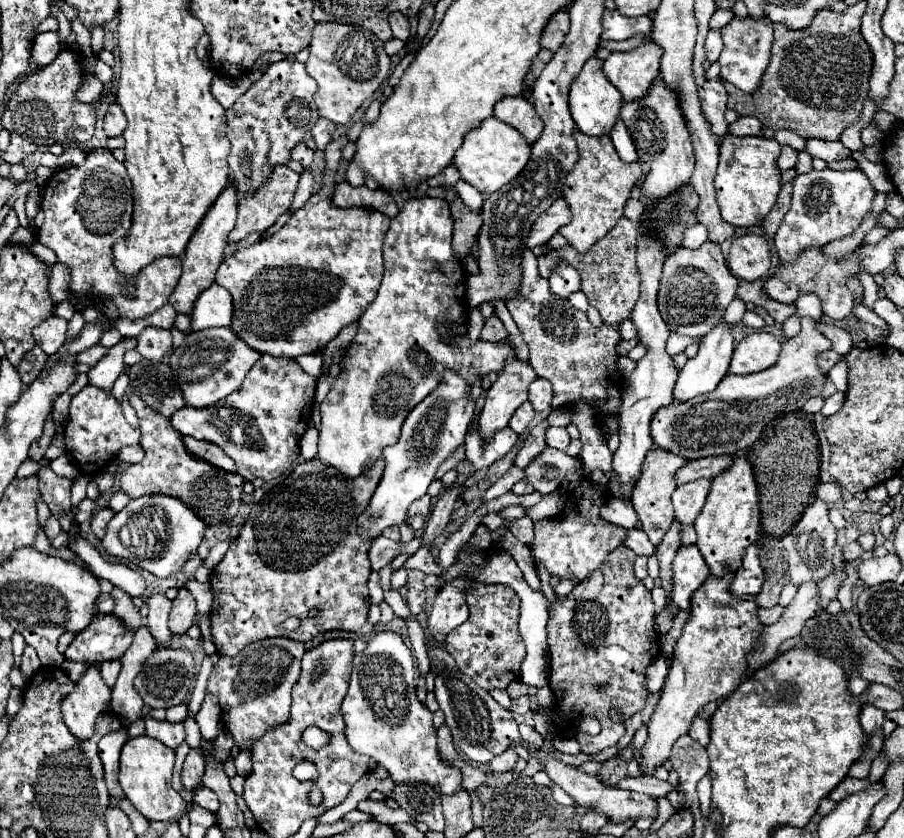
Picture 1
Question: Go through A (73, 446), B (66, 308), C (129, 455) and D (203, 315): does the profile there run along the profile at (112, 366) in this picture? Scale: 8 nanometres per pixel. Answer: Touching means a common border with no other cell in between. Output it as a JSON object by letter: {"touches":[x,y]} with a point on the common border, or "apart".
{"A":{"touches":[100,386]},"B":"apart","C":"apart","D":"apart"}

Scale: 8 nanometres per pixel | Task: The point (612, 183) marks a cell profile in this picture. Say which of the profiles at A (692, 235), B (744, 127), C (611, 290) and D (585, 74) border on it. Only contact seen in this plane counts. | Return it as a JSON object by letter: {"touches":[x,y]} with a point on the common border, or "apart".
{"A":"apart","B":"apart","C":{"touches":[596,241]},"D":{"touches":[590,135]}}

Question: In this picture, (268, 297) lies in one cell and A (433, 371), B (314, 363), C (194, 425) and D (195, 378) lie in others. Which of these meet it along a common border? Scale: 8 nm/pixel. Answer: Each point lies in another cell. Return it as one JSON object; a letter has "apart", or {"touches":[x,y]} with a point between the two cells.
{"A":{"touches":[383,270]},"B":{"touches":[308,354]},"C":{"touches":[278,356]},"D":{"touches":[244,341]}}

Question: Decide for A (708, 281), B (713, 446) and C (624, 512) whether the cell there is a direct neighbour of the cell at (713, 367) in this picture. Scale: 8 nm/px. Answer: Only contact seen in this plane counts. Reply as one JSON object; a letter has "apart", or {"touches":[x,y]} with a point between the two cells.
{"A":{"touches":[713,328]},"B":{"touches":[702,393]},"C":"apart"}

